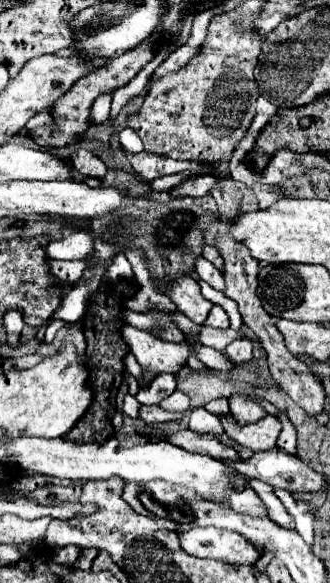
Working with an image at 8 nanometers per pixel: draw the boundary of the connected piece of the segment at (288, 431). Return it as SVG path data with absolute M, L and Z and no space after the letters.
M279 417L281 423L283 423L283 431L279 433L277 437L277 447L291 453L291 455L297 455L297 433L295 433L295 427L293 423L287 419L287 417Z

